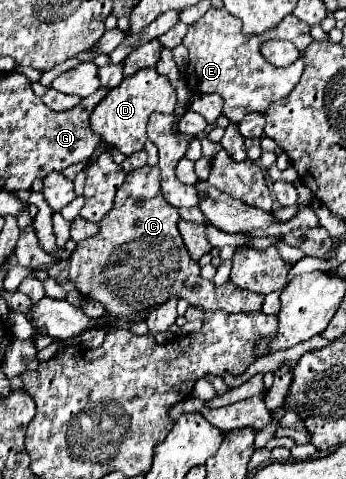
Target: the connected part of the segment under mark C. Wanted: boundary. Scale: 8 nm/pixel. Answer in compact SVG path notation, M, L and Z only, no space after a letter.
M142 166L140 170L132 170L132 174L126 174L124 184L118 188L112 210L100 222L96 222L100 232L86 240L80 240L70 252L68 280L86 300L98 300L112 318L134 318L138 312L156 308L172 296L188 300L192 306L202 308L204 312L224 310L234 314L260 310L264 302L262 294L242 290L238 286L232 286L232 282L224 286L214 286L210 280L200 278L200 266L188 256L180 232L176 228L178 218L178 210L162 198L158 166Z

